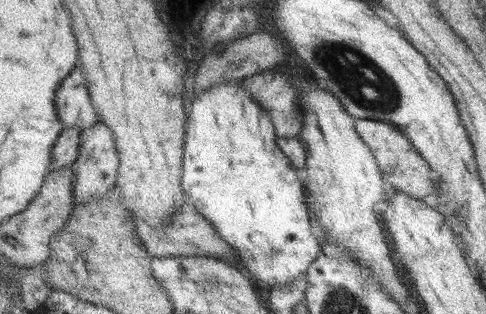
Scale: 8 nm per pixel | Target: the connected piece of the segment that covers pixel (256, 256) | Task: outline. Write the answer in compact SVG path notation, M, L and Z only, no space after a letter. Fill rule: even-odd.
M241 80L224 81L219 85L204 89L199 95L194 95L191 101L191 109L187 117L187 132L185 133L185 145L182 157L181 187L187 195L187 201L217 230L218 235L236 251L237 260L234 262L242 268L250 279L263 283L265 287L278 287L289 284L297 276L306 273L312 261L320 252L319 238L311 232L311 218L306 204L304 182L301 180L300 171L291 163L291 160L277 146L277 134L273 122L267 113L248 91L242 88Z

